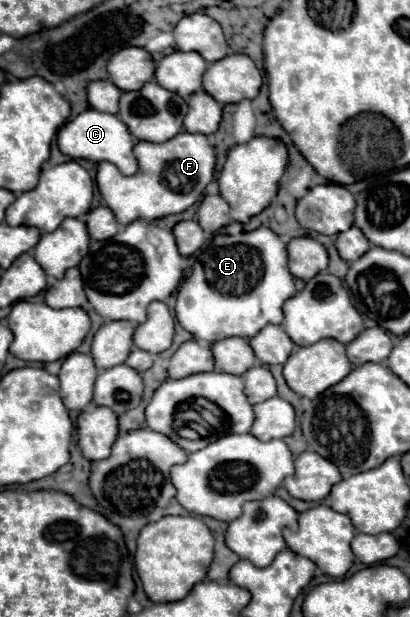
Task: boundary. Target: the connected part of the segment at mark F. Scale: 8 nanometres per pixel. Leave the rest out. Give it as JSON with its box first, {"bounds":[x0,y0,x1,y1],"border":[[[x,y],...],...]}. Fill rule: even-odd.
{"bounds":[97,132,215,226],"border":[[[179,132],[163,144],[139,142],[133,148],[139,170],[133,176],[121,176],[117,168],[109,162],[99,162],[97,166],[97,188],[115,214],[119,226],[127,226],[133,220],[157,220],[169,214],[185,212],[201,196],[205,186],[213,178],[215,170],[215,150],[207,136]]]}

